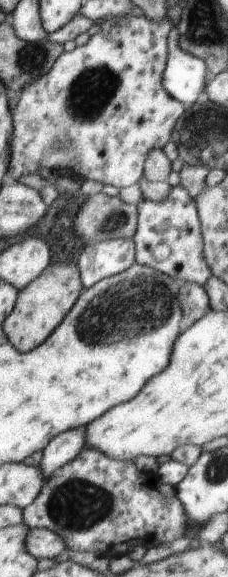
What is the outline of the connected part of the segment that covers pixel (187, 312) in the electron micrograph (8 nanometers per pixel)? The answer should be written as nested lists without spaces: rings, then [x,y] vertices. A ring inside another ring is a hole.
[[[192,282],[183,283],[178,299],[182,310],[181,326],[184,328],[194,325],[195,321],[203,318],[210,309],[204,287]]]

